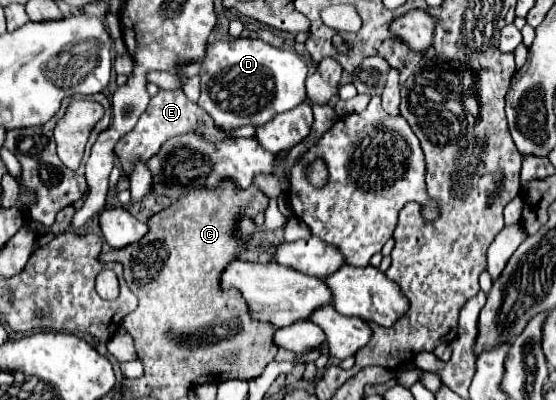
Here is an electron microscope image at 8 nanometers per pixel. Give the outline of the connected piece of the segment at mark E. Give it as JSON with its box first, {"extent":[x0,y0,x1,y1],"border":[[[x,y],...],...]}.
{"extent":[115,90,225,174],"border":[[[159,90],[151,98],[151,102],[149,102],[145,114],[139,118],[137,126],[129,134],[121,136],[117,146],[115,146],[115,152],[117,152],[117,156],[121,160],[121,166],[123,166],[123,172],[129,174],[135,160],[147,162],[153,154],[157,154],[157,150],[161,148],[165,138],[171,138],[171,136],[177,136],[177,134],[185,134],[189,130],[197,130],[199,134],[203,134],[209,140],[225,138],[225,134],[213,124],[213,120],[209,120],[209,116],[195,102],[191,102],[183,94],[183,90]]]}

